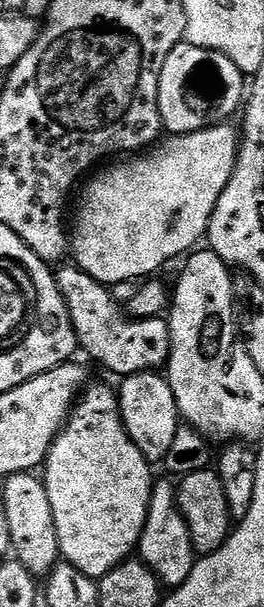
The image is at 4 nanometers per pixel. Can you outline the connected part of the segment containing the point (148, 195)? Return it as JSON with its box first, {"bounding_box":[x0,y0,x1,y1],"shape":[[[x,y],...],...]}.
{"bounding_box":[69,123,241,287],"shape":[[[224,123],[196,133],[168,136],[168,141],[160,140],[154,147],[138,155],[120,160],[123,161],[120,165],[108,164],[104,173],[96,172],[90,178],[92,181],[82,186],[84,189],[79,197],[79,206],[75,209],[75,222],[69,225],[69,253],[74,264],[102,285],[116,287],[122,281],[138,282],[150,278],[158,274],[155,272],[166,261],[190,254],[206,238],[217,199],[221,199],[221,191],[225,191],[235,170],[241,133],[233,126]]]}

